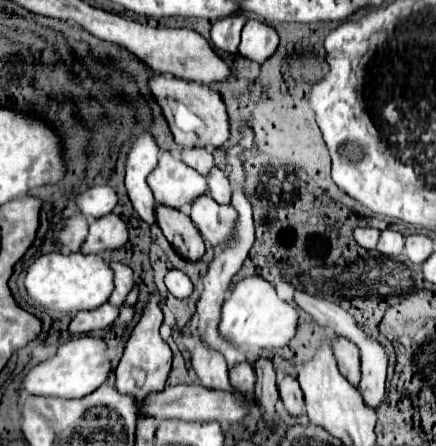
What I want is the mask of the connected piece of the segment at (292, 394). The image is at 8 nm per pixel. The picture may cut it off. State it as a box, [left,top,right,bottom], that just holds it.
[278,376,304,416]

